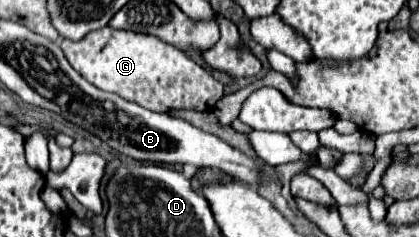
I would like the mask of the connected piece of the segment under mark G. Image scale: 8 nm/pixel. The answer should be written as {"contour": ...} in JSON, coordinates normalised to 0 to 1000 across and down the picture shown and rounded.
{"contour":[[[246,114],[236,131],[217,131],[193,173],[150,165],[146,207],[169,283],[232,376],[279,392],[360,468],[494,468],[494,435],[499,460],[508,460],[513,435],[532,409],[532,350],[523,350],[508,316],[499,316],[475,266],[432,224],[422,198],[408,198],[365,148]]]}

